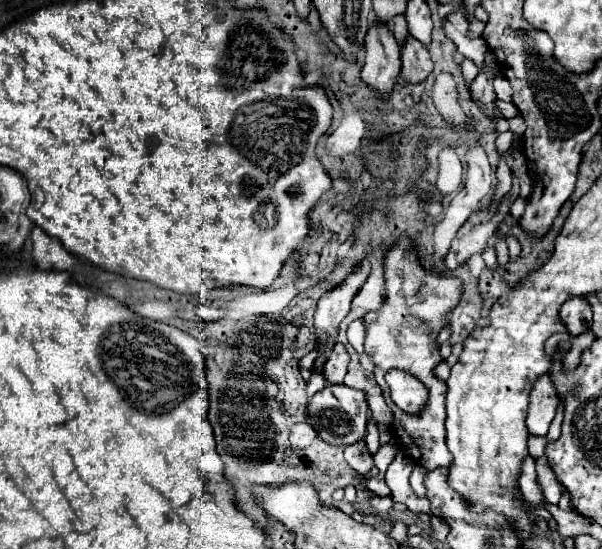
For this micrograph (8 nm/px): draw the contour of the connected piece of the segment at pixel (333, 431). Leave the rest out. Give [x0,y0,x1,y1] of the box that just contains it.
[308,385,370,445]

